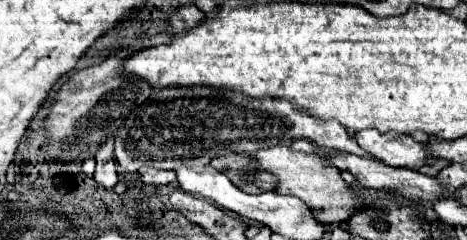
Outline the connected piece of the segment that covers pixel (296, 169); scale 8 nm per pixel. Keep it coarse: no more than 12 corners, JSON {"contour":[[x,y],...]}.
{"contour":[[286,145],[252,157],[276,175],[276,195],[302,199],[322,223],[346,221],[362,201],[340,171]]}

